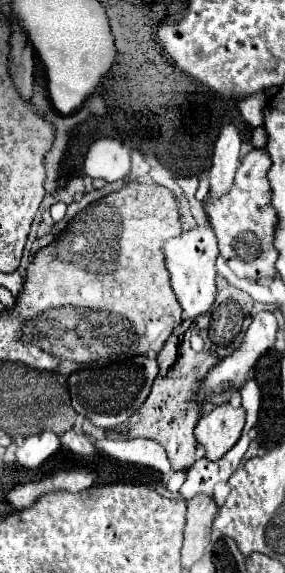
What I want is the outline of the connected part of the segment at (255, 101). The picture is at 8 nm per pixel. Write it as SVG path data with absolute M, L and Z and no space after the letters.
M253 94L249 98L243 98L239 100L239 112L243 116L243 120L249 124L249 126L261 126L263 124L263 108L265 108L265 94Z

